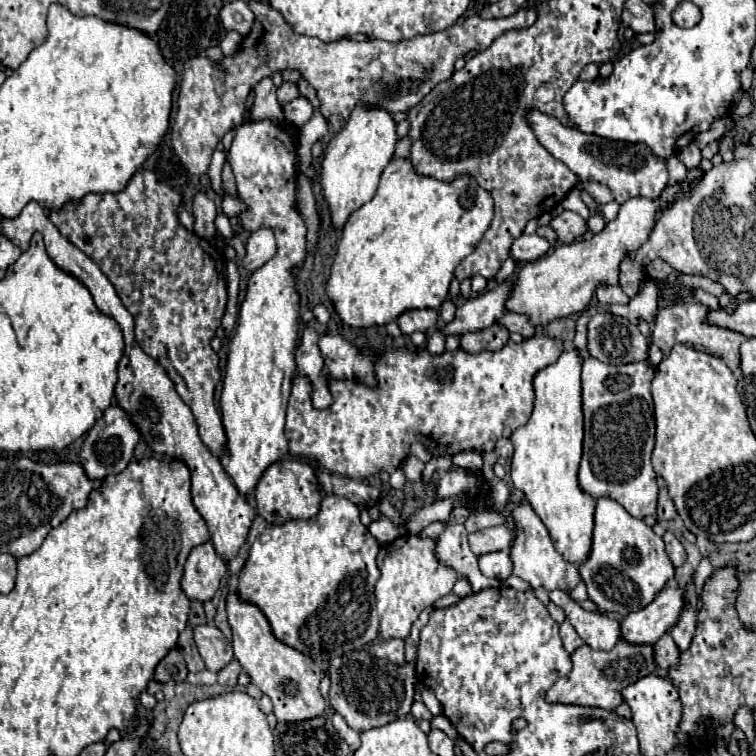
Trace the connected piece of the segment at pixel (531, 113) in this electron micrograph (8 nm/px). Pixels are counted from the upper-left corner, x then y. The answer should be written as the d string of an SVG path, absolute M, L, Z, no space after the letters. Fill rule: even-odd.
M536 108L528 110L526 114L528 126L534 130L538 142L558 160L562 160L582 182L598 182L612 190L614 200L618 204L626 202L634 196L646 196L646 198L658 198L668 184L668 172L666 162L656 158L644 144L628 144L628 142L616 142L606 140L592 134L580 134L578 130L572 130L564 126L560 120L538 112Z

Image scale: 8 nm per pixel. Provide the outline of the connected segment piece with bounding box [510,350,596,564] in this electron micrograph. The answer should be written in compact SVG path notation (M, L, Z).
M576 350L564 352L558 362L546 366L540 370L534 378L534 390L536 390L536 402L534 402L534 412L530 420L514 430L510 436L514 444L514 456L512 456L512 482L518 490L524 492L526 500L534 508L534 512L540 516L544 526L548 528L556 550L568 560L570 564L582 564L592 546L592 526L594 526L594 506L596 500L582 492L578 484L578 464L582 456L582 428L584 428L584 418L582 412L582 388L580 388L580 366L582 360Z

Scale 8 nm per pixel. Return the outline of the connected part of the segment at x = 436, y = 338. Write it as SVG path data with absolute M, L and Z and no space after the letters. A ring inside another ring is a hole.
M436 330L430 338L428 338L428 344L426 344L426 348L432 352L432 354L442 354L444 352L444 332L442 330Z

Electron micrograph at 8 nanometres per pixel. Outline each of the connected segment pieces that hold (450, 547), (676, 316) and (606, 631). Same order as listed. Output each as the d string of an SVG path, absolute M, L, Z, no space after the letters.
M450 524L444 530L444 534L436 540L436 554L442 564L454 568L458 576L468 578L474 592L500 586L498 578L486 578L484 574L480 574L480 568L476 566L478 556L472 553L468 546L468 532L464 524Z
M684 302L684 304L678 304L678 306L672 306L672 308L664 308L658 312L656 320L654 320L654 332L652 332L652 344L656 344L664 356L670 354L672 346L674 344L684 344L684 346L692 346L696 350L702 350L706 354L712 354L712 356L718 356L722 358L728 368L738 374L740 370L740 344L746 340L742 334L738 332L732 332L732 330L726 330L726 328L720 328L720 326L712 326L712 324L706 324L704 318L706 318L706 312L708 308L698 304L698 302Z
M552 590L550 600L560 606L566 614L566 620L574 626L578 636L594 650L612 650L620 640L620 624L614 618L604 614L594 614L584 610L576 600L572 600L562 590Z

